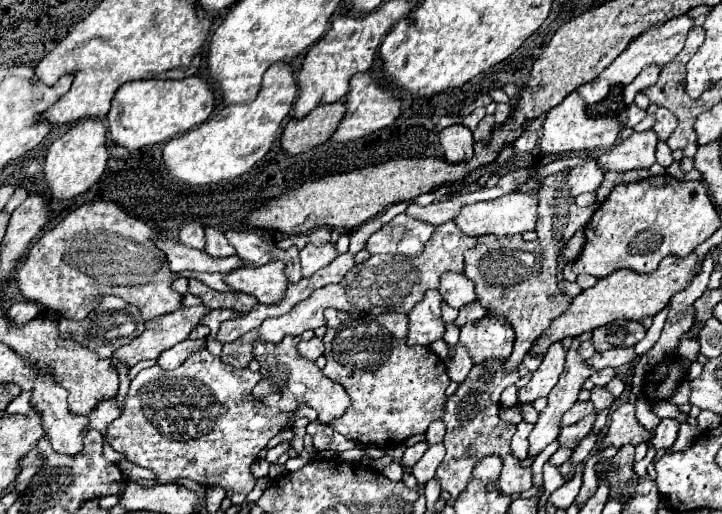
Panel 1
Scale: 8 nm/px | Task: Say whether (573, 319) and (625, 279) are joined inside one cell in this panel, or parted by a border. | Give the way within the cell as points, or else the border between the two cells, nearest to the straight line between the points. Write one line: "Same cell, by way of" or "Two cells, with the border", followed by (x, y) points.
Same cell, by way of (574, 320)

